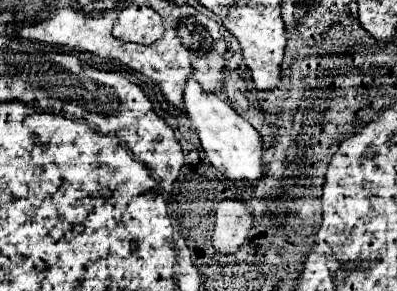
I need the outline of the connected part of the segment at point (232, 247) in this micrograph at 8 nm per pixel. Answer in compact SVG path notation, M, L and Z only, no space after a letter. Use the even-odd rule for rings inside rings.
M221 201L215 213L215 229L213 229L213 249L219 255L235 253L247 239L249 229L253 227L253 217L249 211L249 203L245 201Z

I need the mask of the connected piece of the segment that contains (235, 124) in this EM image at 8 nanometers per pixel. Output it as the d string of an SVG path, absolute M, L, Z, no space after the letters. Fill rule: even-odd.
M187 81L185 109L187 109L187 117L193 123L193 129L199 135L199 141L203 145L209 163L219 173L223 173L225 179L249 181L251 185L257 185L257 181L265 177L261 135L255 131L255 127L251 127L245 119L241 119L241 115L237 115L223 99L219 99L215 93L203 93L197 81Z

